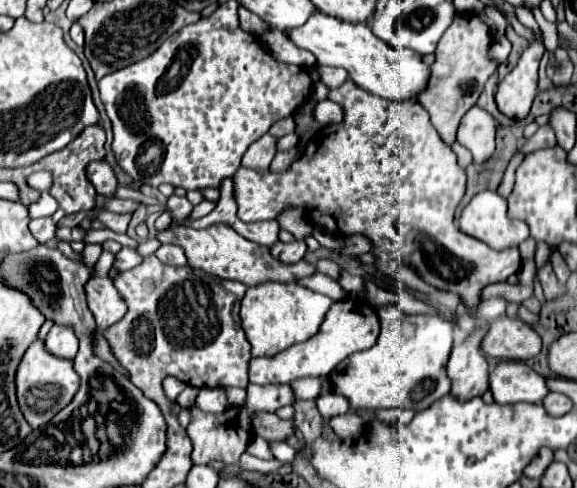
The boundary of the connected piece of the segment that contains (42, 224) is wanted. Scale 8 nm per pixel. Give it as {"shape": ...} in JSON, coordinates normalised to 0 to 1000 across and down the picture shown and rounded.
{"shape":[[[75,445],[75,449],[57,449],[54,453],[54,477],[61,490],[68,490],[68,498],[81,498],[88,490],[95,490],[99,477],[99,461],[92,457],[88,445]]]}

